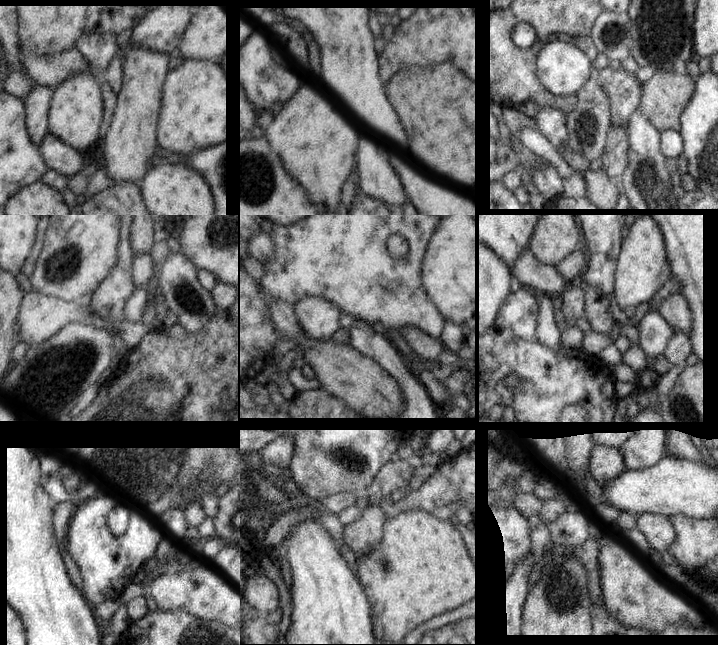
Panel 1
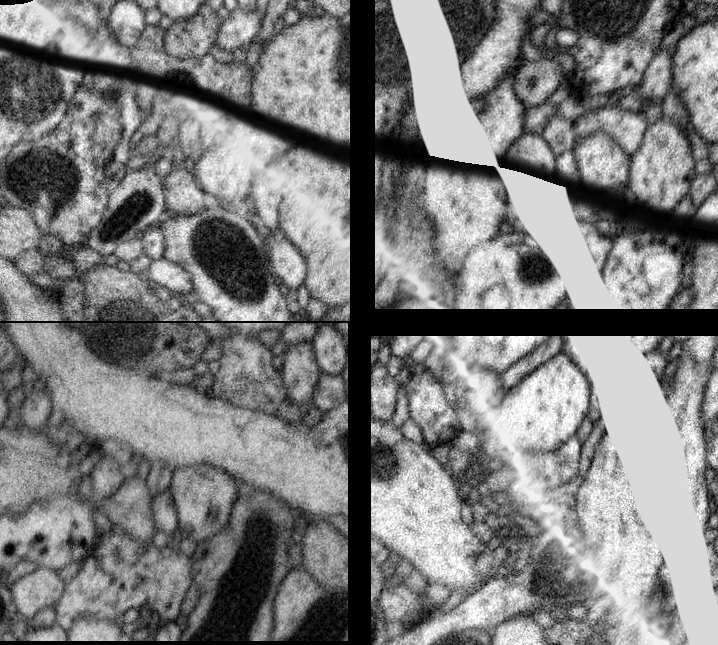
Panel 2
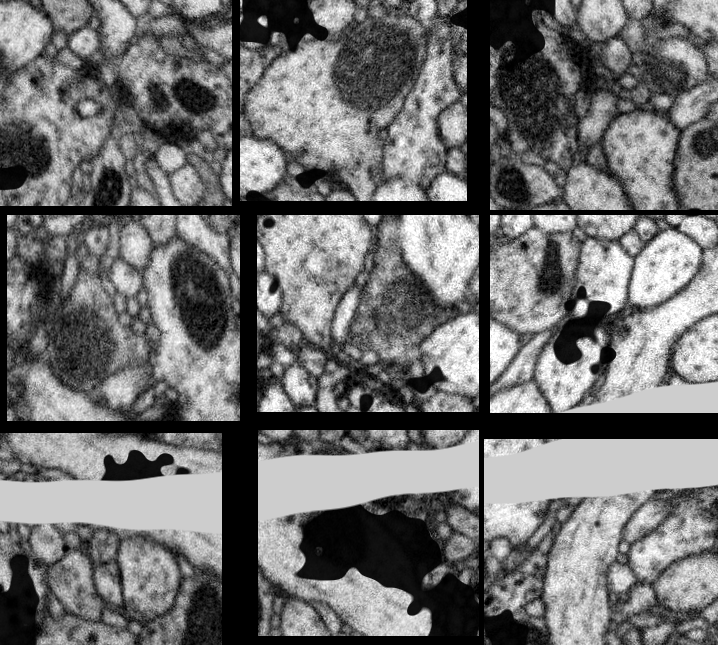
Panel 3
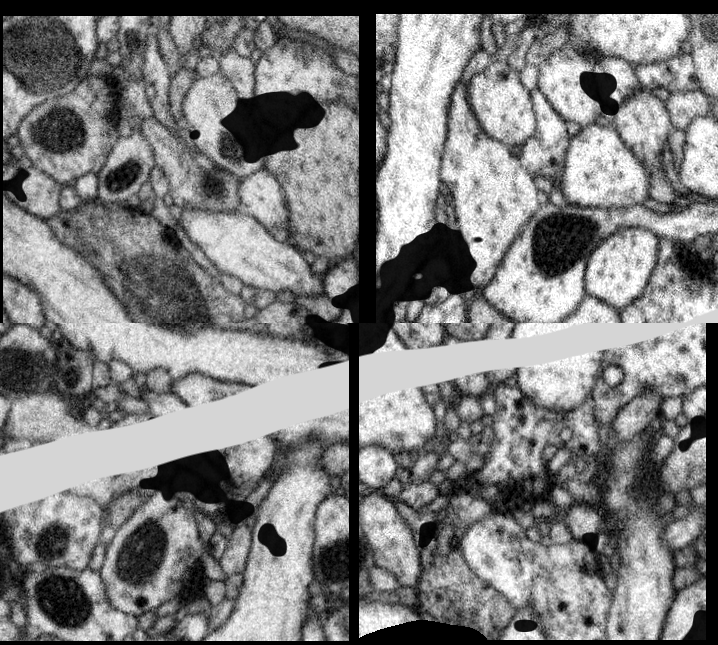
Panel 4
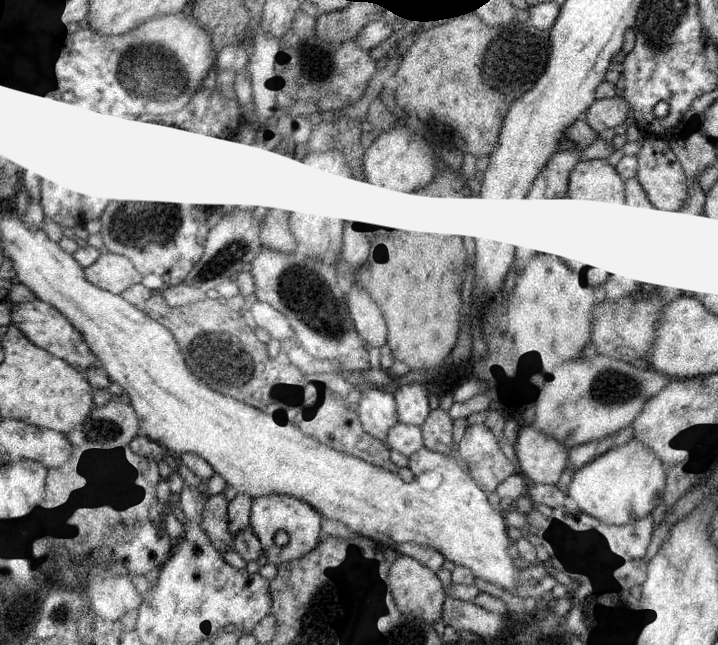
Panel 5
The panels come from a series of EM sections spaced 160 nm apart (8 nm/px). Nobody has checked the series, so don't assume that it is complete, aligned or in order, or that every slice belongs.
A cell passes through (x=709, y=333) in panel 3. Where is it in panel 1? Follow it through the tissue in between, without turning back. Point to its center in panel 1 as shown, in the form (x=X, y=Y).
(x=38, y=212)

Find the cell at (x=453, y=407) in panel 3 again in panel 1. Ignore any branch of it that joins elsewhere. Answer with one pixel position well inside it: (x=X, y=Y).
(x=556, y=235)

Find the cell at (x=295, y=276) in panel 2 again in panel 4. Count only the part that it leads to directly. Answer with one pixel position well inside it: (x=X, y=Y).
(x=260, y=193)

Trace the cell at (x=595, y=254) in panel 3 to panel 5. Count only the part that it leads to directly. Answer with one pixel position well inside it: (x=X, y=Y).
(x=691, y=342)

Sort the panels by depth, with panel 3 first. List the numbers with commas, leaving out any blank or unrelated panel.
3, 2, 5, 4, 1

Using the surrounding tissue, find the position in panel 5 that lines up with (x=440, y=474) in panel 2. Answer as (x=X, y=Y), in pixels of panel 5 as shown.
(x=491, y=508)

